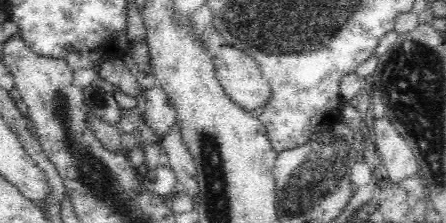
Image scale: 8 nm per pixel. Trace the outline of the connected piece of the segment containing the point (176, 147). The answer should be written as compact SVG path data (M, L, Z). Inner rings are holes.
M177 121L171 125L168 133L162 137L161 143L164 145L167 153L167 160L164 162L174 170L174 173L178 176L178 183L184 185L185 191L192 191L194 195L198 194L195 161L182 141Z

